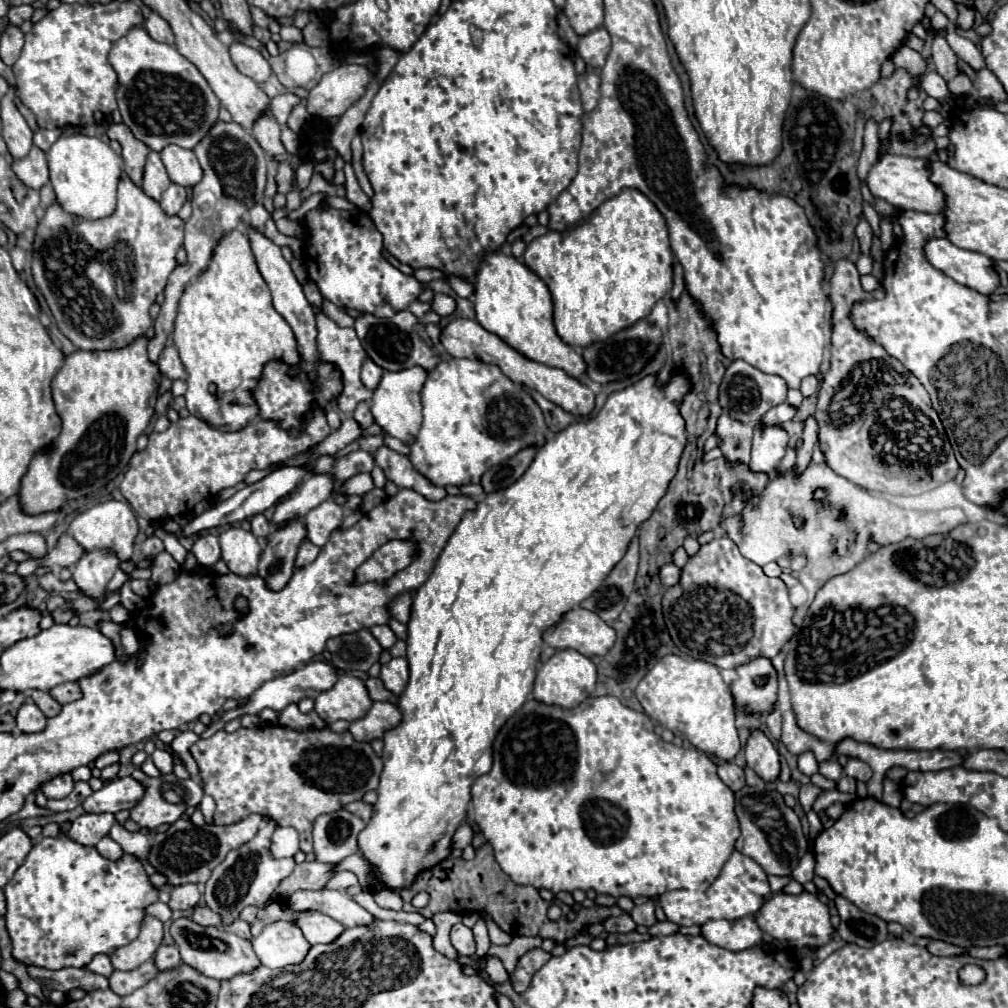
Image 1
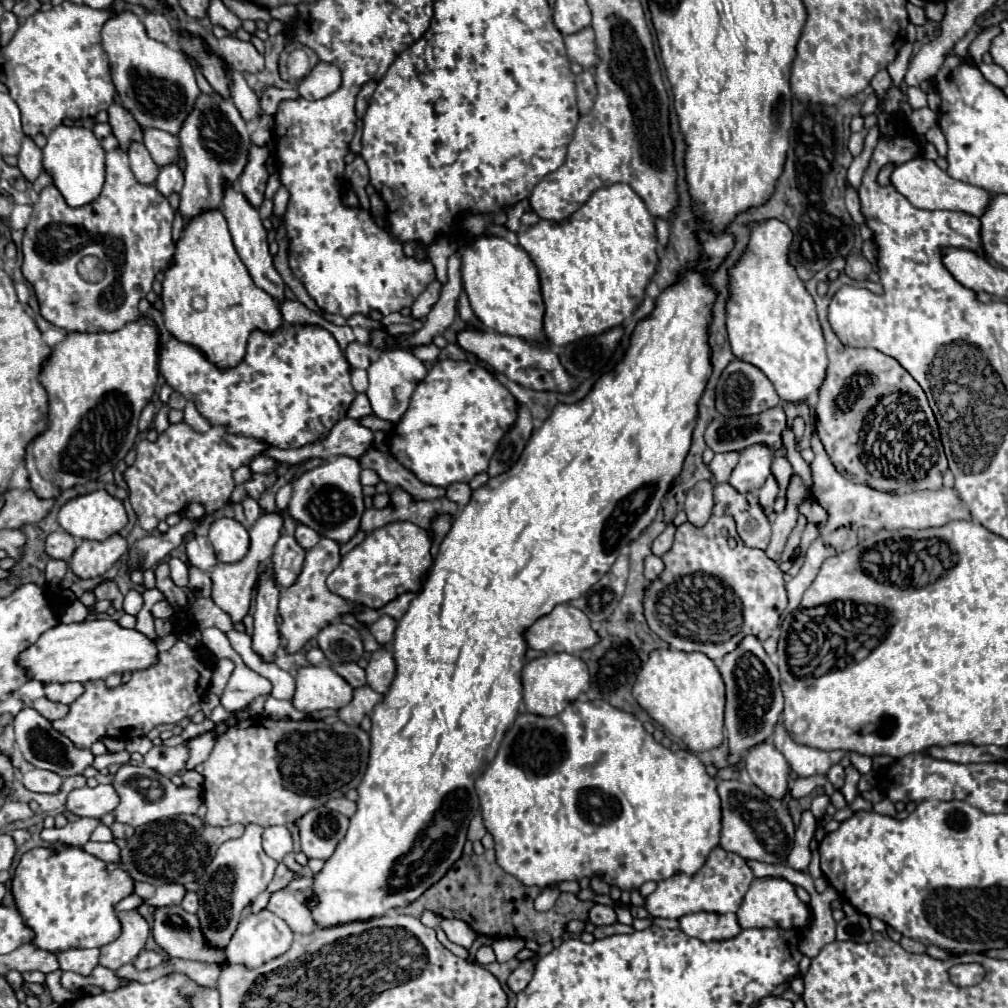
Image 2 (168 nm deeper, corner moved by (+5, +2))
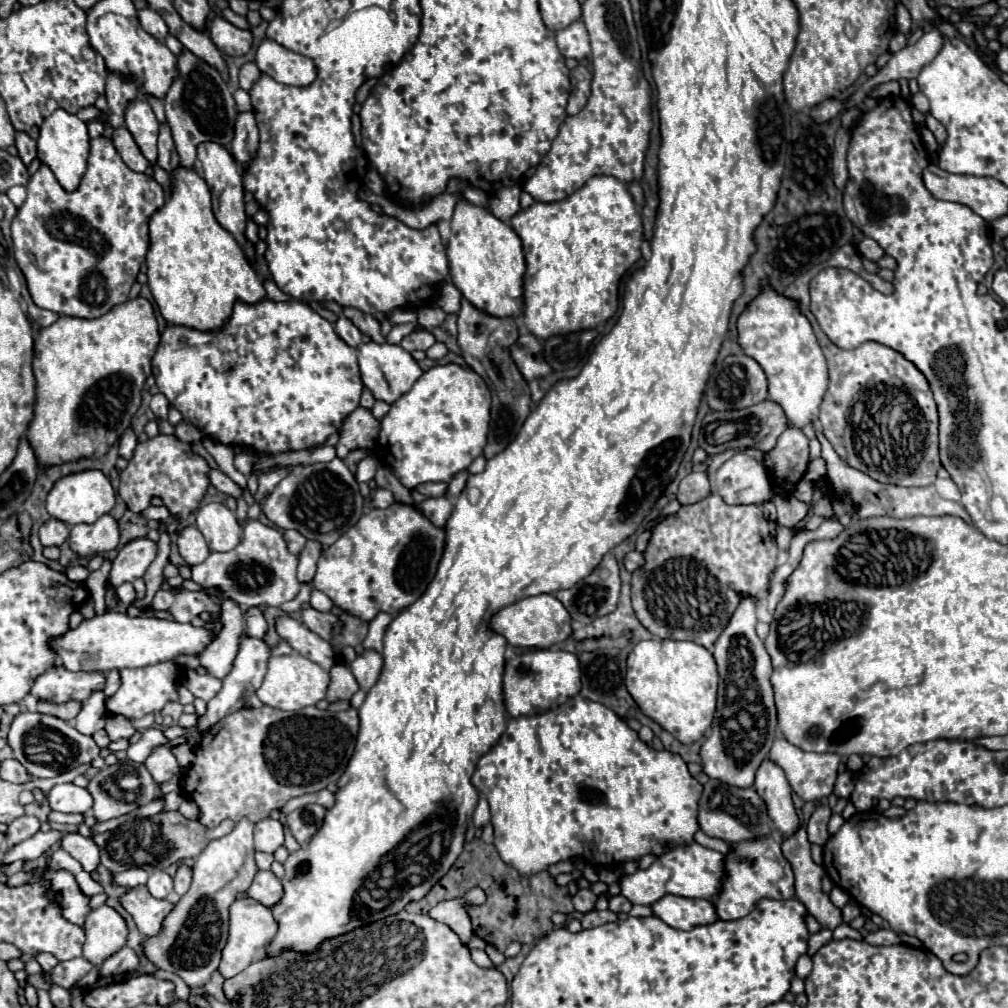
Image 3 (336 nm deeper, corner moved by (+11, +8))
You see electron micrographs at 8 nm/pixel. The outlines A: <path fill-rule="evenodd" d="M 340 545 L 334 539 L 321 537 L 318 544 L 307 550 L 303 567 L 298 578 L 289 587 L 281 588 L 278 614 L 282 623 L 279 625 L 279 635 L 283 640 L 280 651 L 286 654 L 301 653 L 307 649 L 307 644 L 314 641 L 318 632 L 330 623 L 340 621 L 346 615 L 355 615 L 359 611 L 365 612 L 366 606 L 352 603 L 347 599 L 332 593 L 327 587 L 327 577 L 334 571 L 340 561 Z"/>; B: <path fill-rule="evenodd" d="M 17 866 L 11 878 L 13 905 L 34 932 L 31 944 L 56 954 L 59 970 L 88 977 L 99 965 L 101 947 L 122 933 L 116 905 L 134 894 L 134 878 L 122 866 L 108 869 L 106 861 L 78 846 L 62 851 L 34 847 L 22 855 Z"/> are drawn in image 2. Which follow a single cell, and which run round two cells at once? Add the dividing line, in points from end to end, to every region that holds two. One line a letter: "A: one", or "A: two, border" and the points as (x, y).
A: one
B: two, border (98, 950), (95, 947), (68, 948), (54, 953)

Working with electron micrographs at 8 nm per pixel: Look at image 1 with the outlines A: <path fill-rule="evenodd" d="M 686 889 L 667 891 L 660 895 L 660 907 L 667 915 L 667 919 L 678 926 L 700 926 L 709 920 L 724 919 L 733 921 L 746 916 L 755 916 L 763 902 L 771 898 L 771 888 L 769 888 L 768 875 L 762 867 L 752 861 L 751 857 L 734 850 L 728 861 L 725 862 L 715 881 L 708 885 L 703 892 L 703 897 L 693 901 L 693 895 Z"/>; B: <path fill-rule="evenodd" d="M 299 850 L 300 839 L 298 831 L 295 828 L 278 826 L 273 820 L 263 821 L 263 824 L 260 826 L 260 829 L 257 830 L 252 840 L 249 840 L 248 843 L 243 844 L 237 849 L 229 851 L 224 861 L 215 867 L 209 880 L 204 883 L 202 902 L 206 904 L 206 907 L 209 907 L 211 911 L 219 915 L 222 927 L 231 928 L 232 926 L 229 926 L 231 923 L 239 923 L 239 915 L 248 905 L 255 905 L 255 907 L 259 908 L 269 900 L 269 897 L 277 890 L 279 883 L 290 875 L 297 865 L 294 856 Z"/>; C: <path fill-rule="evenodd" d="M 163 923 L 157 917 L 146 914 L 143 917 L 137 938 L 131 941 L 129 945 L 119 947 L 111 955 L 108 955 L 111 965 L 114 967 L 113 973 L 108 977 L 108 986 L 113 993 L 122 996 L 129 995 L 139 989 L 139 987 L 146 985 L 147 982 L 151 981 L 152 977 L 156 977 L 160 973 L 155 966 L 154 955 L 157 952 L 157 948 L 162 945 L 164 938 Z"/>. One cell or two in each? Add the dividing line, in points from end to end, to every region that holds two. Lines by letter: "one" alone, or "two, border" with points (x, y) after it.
A: one
B: two, border (277, 825), (270, 836), (270, 852), (276, 857), (293, 857)
C: two, border (153, 960), (147, 960), (129, 970), (114, 970)

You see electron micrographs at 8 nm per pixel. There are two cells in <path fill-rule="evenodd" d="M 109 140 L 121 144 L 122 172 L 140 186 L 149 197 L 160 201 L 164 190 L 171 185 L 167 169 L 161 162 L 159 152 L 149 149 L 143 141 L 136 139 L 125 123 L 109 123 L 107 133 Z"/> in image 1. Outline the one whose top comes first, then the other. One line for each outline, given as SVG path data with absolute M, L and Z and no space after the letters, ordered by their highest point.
M109 123L107 133L109 140L121 144L122 172L131 178L135 185L141 186L143 180L144 162L150 151L149 147L136 139L125 123Z
M150 150L144 162L143 180L140 187L149 197L160 201L168 185L171 185L171 179L167 175L165 165L161 162L159 152Z

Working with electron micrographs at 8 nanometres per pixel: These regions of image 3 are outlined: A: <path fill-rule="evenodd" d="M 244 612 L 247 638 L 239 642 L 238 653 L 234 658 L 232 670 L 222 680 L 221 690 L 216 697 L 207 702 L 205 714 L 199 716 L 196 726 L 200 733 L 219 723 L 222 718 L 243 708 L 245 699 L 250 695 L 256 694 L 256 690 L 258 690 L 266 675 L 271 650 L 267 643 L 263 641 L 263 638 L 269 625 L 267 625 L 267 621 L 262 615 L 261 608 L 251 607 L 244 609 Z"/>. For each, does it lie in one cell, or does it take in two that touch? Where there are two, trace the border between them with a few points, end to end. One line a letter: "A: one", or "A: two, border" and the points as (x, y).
A: one

